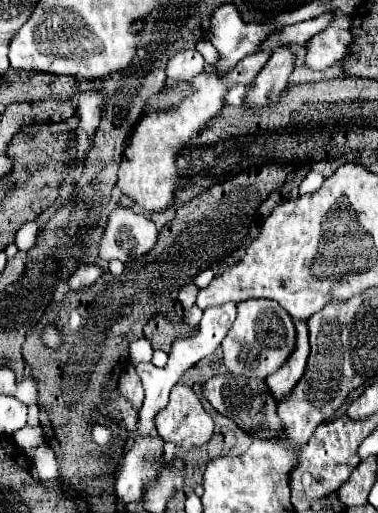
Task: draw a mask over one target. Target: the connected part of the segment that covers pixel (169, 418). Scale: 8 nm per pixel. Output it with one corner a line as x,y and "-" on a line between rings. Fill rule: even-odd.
183,383
171,389
169,403
155,415
155,427
159,437
185,451
201,447
213,437
211,415
203,409
195,391

